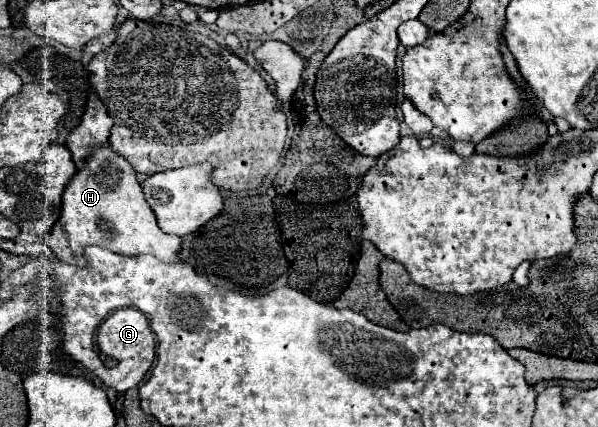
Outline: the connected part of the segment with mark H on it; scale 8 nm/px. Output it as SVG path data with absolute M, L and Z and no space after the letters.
M111 146L97 148L67 184L61 216L51 226L47 242L61 262L75 266L85 264L83 250L91 244L123 256L153 254L161 262L179 262L183 244L179 236L169 236L157 226L157 218L143 196L135 170Z

